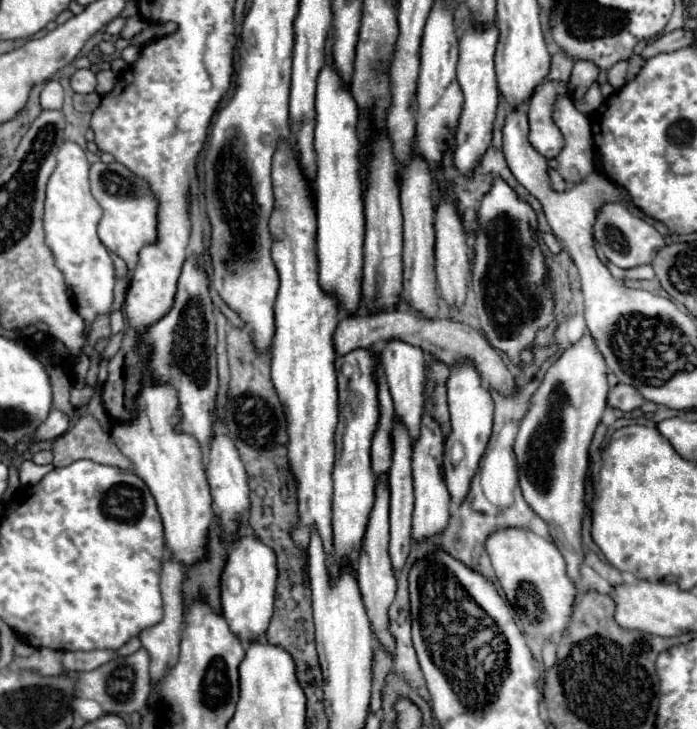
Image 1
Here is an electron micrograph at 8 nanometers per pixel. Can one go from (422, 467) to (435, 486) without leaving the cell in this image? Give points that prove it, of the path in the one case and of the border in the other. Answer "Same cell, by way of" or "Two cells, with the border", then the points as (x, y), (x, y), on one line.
Same cell, by way of (428, 478)

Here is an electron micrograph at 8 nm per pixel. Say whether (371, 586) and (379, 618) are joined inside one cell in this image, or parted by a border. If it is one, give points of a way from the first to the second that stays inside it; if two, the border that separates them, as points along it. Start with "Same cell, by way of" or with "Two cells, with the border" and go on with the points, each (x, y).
Same cell, by way of (378, 600)

